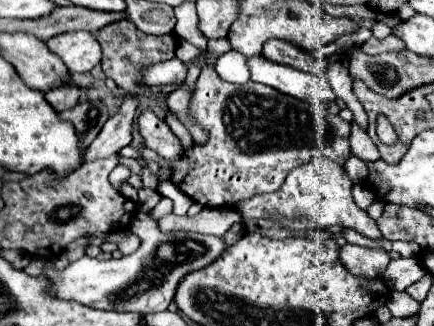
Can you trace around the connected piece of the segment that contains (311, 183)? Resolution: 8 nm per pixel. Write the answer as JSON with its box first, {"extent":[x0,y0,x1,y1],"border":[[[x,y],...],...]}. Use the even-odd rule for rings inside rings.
{"extent":[233,156,381,238],"border":[[[315,156],[311,162],[293,168],[287,174],[285,184],[277,192],[255,194],[247,200],[237,202],[233,210],[241,214],[241,218],[277,218],[277,216],[287,218],[287,220],[307,218],[317,228],[343,226],[343,228],[353,228],[367,238],[381,238],[381,232],[377,230],[375,220],[371,220],[369,214],[363,212],[353,202],[351,188],[353,188],[353,180],[341,166],[337,166],[335,160],[325,158],[325,156]]]}

